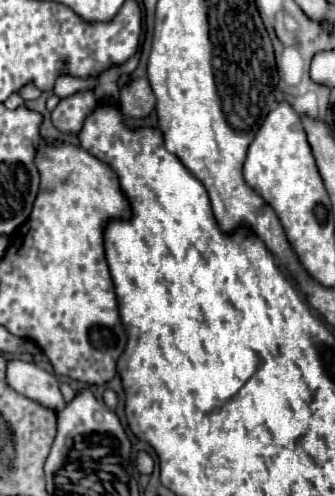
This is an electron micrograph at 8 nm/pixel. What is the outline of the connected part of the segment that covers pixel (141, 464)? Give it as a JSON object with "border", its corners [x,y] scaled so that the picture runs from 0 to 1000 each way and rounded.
{"border":[[[418,909],[418,913],[412,913],[412,921],[406,921],[406,946],[412,946],[418,954],[448,958],[448,954],[454,954],[454,946],[460,946],[460,925],[454,925],[436,909]]]}

